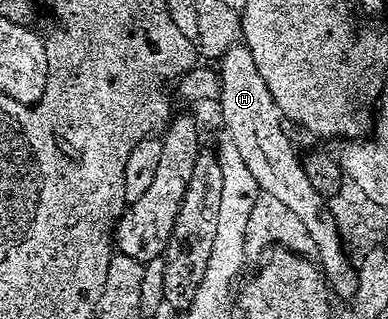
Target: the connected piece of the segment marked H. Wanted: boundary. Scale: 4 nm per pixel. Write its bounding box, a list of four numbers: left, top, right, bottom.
[217,42,357,302]

